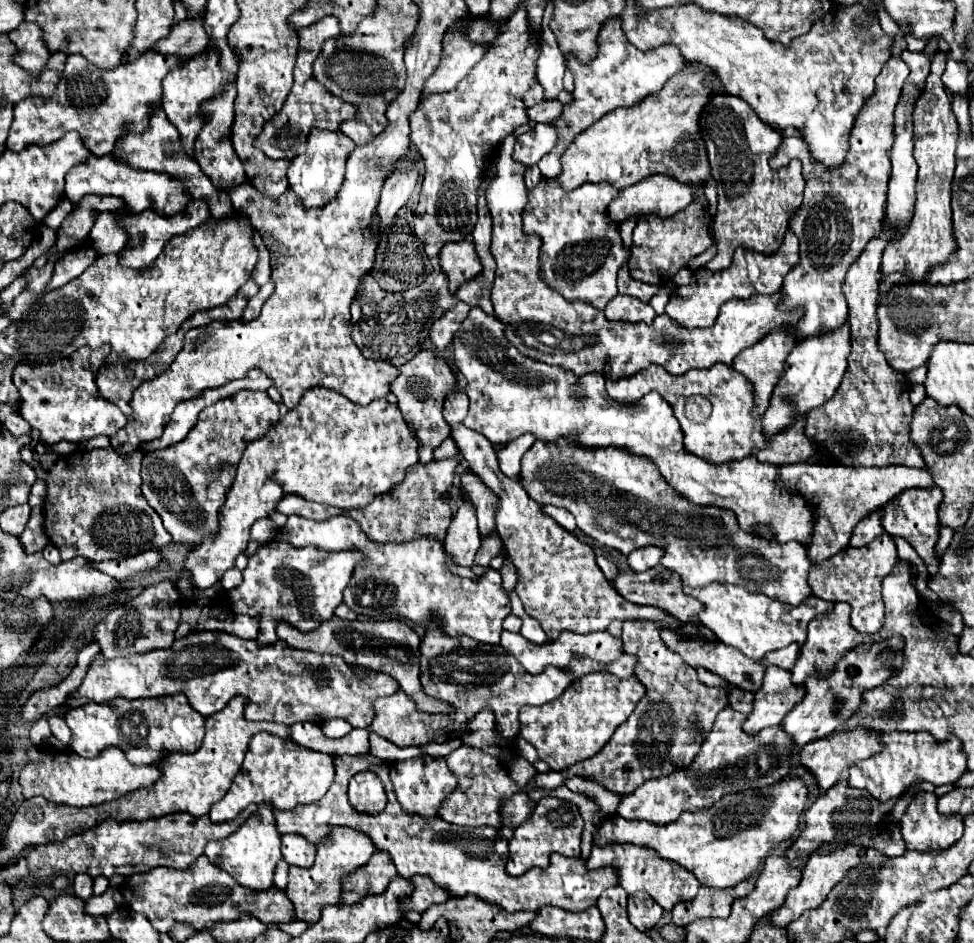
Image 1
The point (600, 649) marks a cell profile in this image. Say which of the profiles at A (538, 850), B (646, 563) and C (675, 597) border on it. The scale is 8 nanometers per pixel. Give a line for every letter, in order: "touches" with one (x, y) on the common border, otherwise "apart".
A: apart
B: apart
C: apart

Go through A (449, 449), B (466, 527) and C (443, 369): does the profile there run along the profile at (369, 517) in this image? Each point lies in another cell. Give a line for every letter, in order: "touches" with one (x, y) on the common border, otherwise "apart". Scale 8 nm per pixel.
A: touches (446, 457)
B: touches (447, 529)
C: touches (425, 462)

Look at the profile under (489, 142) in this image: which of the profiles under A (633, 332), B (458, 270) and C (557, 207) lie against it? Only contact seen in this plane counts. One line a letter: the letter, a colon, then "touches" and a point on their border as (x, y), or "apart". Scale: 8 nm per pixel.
A: touches (503, 140)
B: touches (448, 241)
C: apart

